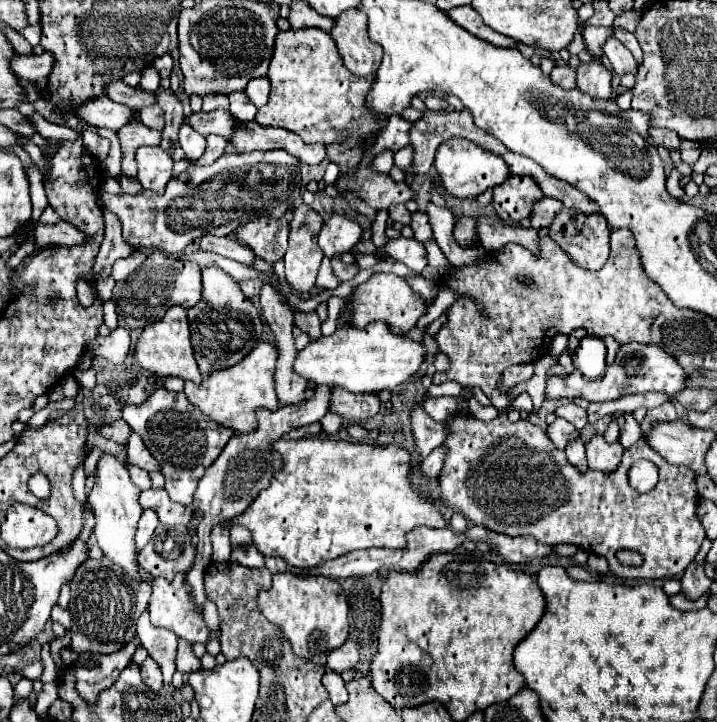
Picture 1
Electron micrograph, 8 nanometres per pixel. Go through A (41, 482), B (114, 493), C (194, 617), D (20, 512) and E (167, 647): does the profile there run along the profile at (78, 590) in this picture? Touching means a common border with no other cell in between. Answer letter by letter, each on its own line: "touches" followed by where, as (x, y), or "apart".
A: apart
B: touches (122, 569)
C: touches (148, 602)
D: apart
E: touches (136, 621)

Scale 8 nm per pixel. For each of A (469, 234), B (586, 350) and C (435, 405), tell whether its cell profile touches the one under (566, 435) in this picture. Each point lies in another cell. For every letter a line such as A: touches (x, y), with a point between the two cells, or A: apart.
A: apart
B: apart
C: apart

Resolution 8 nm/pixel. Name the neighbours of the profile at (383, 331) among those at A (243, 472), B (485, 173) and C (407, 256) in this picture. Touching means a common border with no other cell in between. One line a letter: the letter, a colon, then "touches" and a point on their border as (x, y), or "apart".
A: touches (324, 385)
B: apart
C: apart

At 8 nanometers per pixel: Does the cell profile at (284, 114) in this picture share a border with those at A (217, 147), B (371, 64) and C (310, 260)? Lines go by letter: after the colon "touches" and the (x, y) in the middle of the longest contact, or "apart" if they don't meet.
A: apart
B: touches (342, 60)
C: apart

